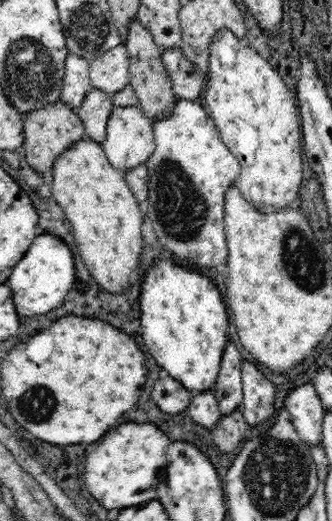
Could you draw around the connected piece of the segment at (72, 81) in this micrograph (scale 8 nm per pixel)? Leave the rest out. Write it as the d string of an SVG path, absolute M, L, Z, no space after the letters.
M68 52L60 100L77 110L85 94L92 88L89 77L90 61L76 53Z

